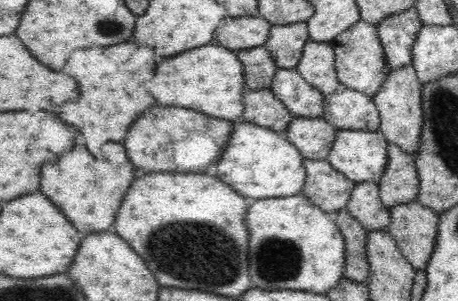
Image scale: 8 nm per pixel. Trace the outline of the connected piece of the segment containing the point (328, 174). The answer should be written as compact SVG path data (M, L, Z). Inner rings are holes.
M304 159L306 180L300 194L330 214L347 208L355 182L338 172L327 159Z

